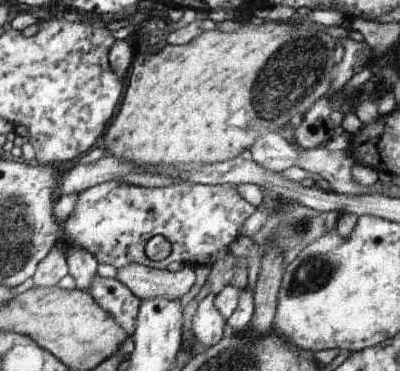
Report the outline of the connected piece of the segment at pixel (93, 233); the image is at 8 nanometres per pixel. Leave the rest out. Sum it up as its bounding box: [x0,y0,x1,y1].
[63,180,256,270]

